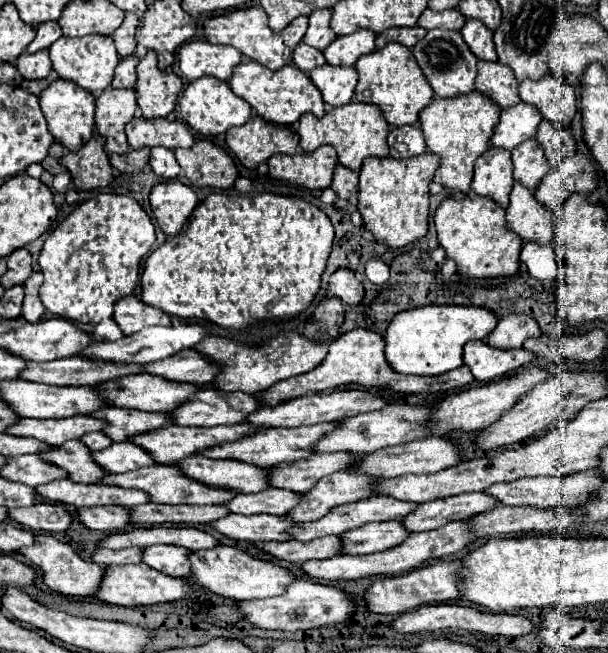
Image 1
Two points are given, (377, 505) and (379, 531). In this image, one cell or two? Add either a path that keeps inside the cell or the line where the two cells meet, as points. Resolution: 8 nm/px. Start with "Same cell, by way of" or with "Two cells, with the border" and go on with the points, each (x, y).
Two cells, with the border (340, 537), (341, 533), (348, 532), (348, 530), (354, 528), (359, 528), (364, 524), (371, 524), (374, 522), (387, 522), (388, 520), (403, 521)

